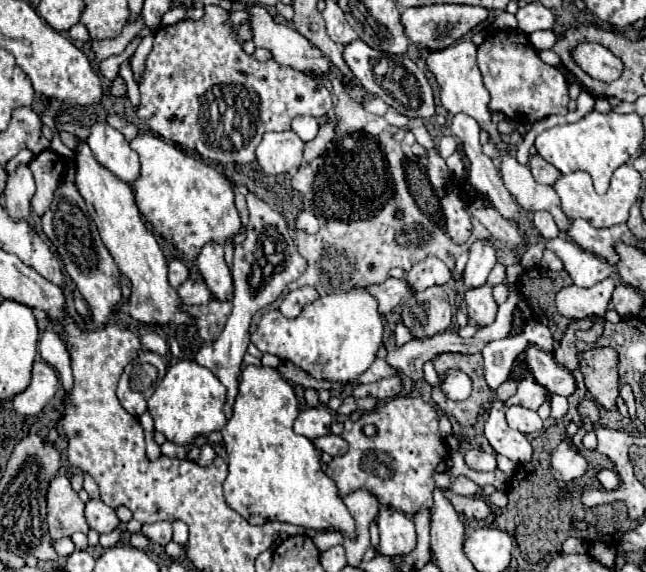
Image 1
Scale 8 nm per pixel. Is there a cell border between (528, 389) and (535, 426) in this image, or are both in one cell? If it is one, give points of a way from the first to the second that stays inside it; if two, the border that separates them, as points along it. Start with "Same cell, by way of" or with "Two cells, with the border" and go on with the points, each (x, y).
Two cells, with the border (505, 411), (509, 407), (512, 407), (513, 405), (520, 405), (521, 407), (526, 407), (527, 409), (532, 409), (533, 411), (537, 412)

